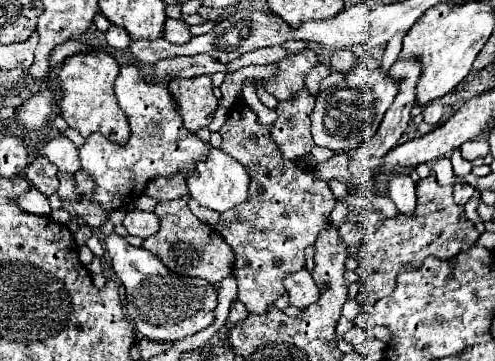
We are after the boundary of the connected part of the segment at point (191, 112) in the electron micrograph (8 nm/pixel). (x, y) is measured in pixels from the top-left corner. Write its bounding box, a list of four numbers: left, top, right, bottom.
[169,76,217,132]

